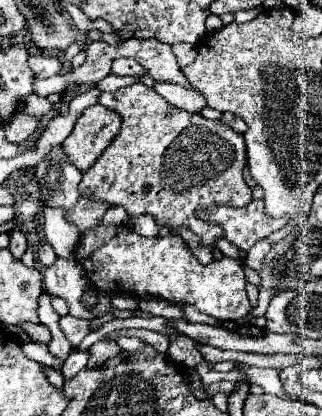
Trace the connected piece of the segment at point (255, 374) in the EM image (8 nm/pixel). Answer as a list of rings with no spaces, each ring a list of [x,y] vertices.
[[[236,364],[234,370],[236,372],[244,372],[250,378],[250,384],[262,386],[264,392],[270,392],[270,394],[280,396],[280,398],[290,398],[282,390],[282,382],[278,378],[278,370],[274,370],[274,368],[254,368],[254,366],[244,366],[244,364]]]

